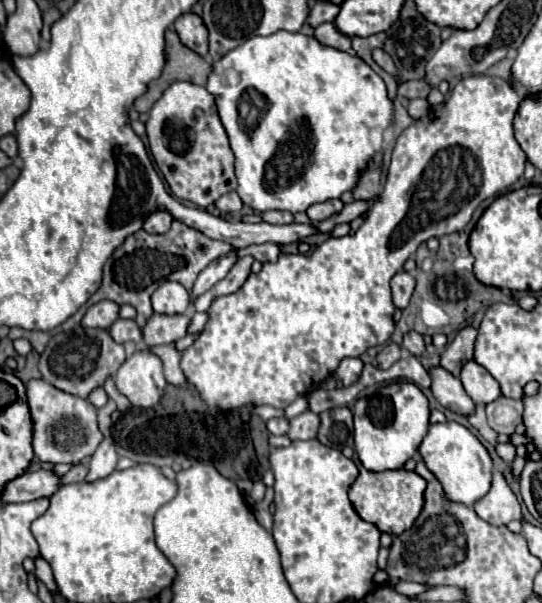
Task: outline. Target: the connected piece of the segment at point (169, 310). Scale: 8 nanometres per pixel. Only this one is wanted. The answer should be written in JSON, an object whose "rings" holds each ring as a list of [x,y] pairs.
{"rings":[[[163,282],[151,296],[153,310],[159,314],[181,314],[187,312],[189,292],[179,282]]]}

